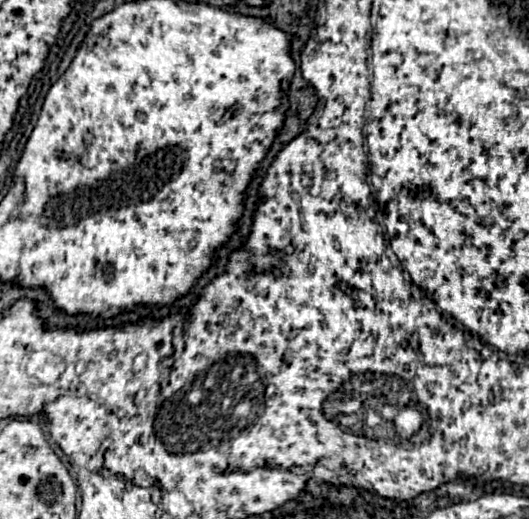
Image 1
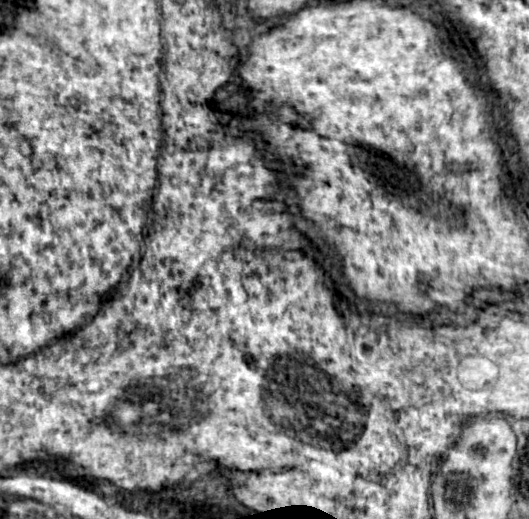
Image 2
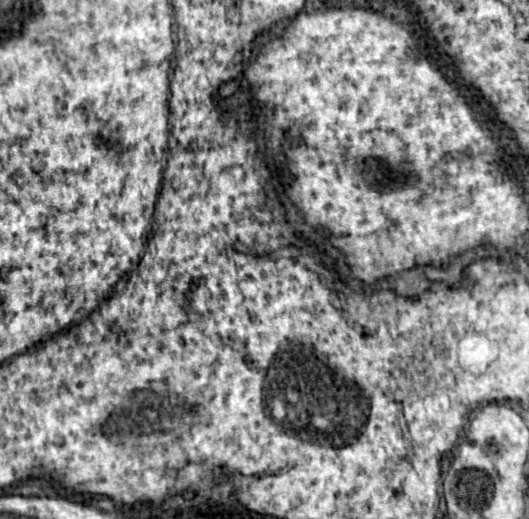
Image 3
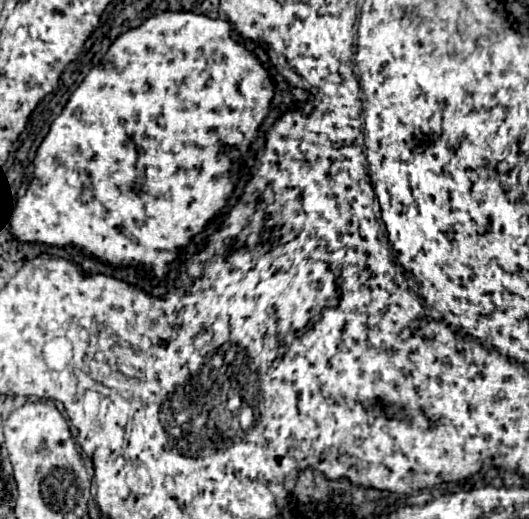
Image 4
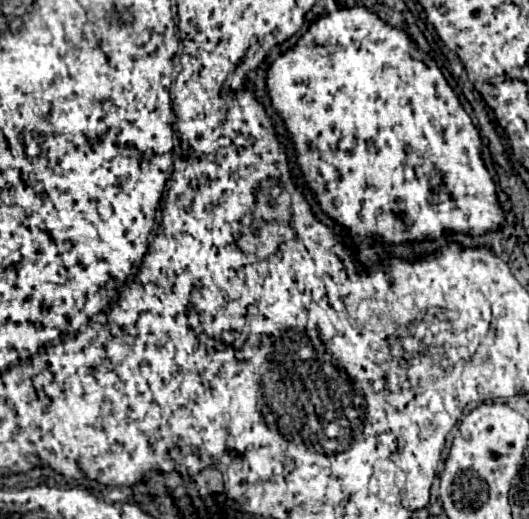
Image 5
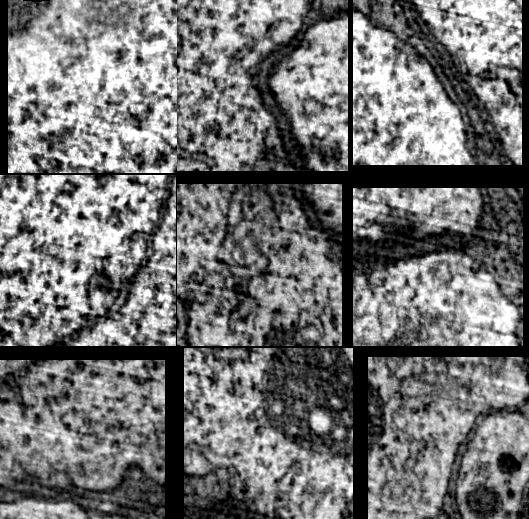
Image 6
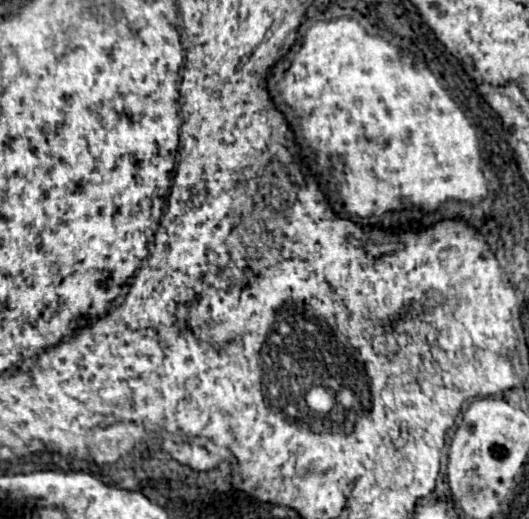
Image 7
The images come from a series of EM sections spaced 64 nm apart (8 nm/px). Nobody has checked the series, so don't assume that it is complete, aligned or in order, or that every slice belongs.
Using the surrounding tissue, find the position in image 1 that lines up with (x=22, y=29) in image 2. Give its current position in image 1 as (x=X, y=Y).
(x=503, y=36)

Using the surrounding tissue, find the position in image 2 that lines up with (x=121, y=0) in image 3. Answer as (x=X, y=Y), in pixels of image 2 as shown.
(x=112, y=0)

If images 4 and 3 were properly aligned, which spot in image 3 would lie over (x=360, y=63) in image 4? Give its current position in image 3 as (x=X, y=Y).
(x=170, y=55)

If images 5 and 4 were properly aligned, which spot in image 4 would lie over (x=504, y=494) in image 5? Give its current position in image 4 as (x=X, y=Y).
(x=26, y=492)

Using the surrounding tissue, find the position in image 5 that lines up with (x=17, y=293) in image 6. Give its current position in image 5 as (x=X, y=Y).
(x=18, y=292)

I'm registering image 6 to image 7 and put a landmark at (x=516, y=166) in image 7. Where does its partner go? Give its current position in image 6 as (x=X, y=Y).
(x=499, y=158)

